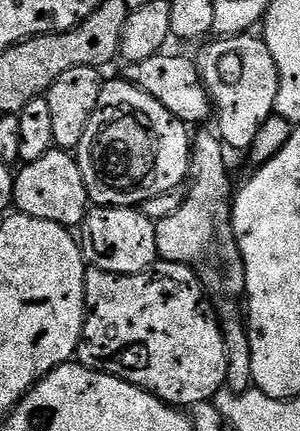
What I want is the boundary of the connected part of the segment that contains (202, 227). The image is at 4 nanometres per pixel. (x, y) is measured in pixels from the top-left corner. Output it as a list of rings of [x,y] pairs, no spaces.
[[[211,130],[195,132],[191,140],[192,157],[190,160],[190,182],[187,184],[188,193],[183,196],[181,204],[170,217],[164,217],[155,222],[156,236],[154,245],[157,256],[165,263],[186,263],[193,269],[199,269],[201,284],[209,296],[217,295],[214,309],[224,335],[224,343],[227,345],[228,382],[229,390],[240,394],[251,388],[252,370],[250,369],[250,343],[247,326],[244,320],[242,305],[236,298],[245,294],[244,289],[244,262],[240,256],[240,250],[236,244],[236,237],[232,234],[232,205],[230,200],[234,195],[232,179],[228,176],[228,167],[224,164],[224,155],[220,152],[222,143]]]

